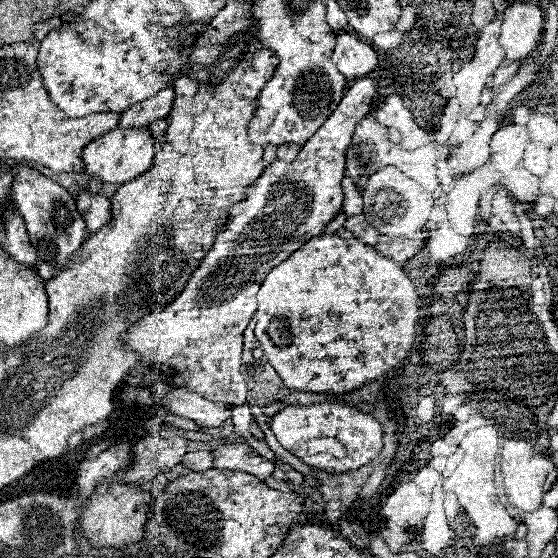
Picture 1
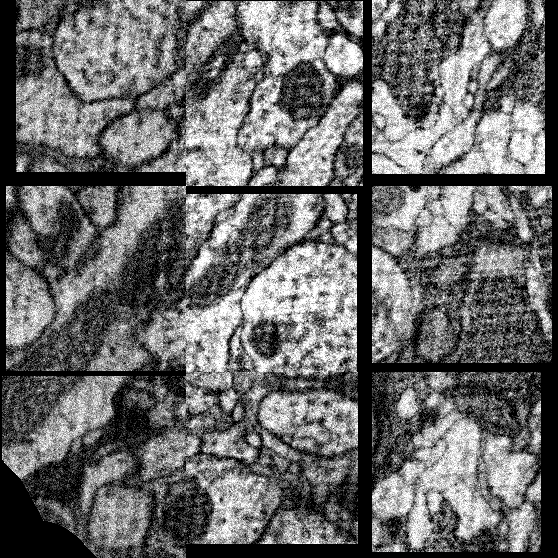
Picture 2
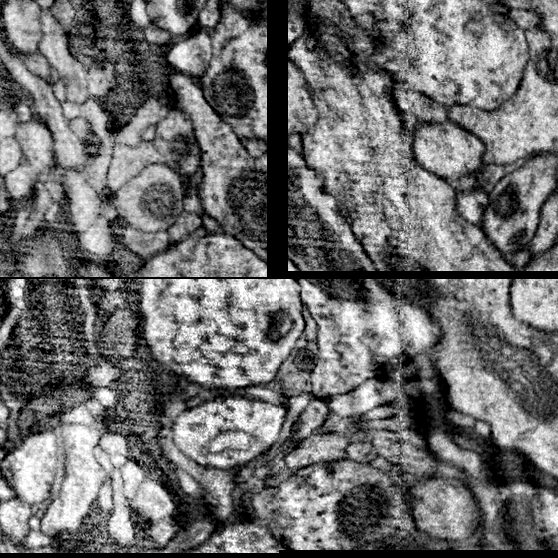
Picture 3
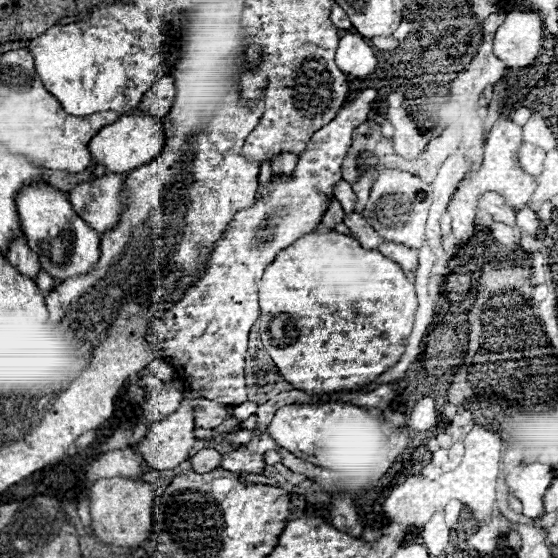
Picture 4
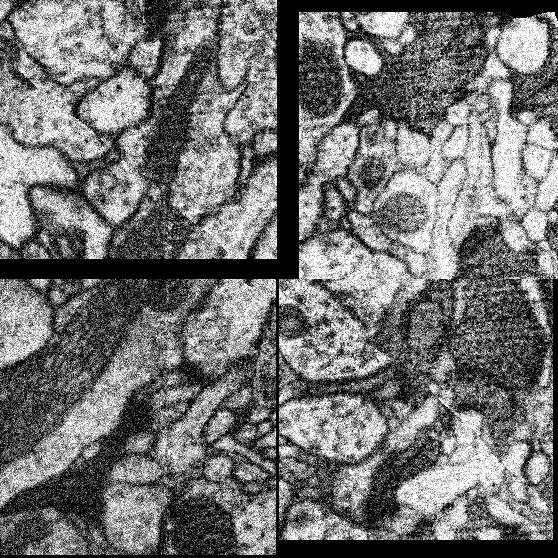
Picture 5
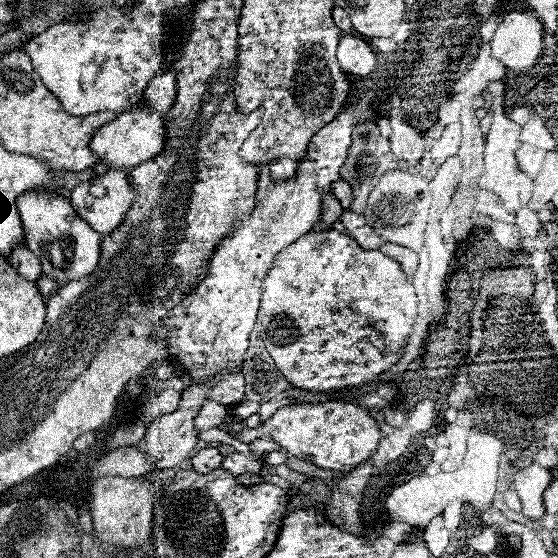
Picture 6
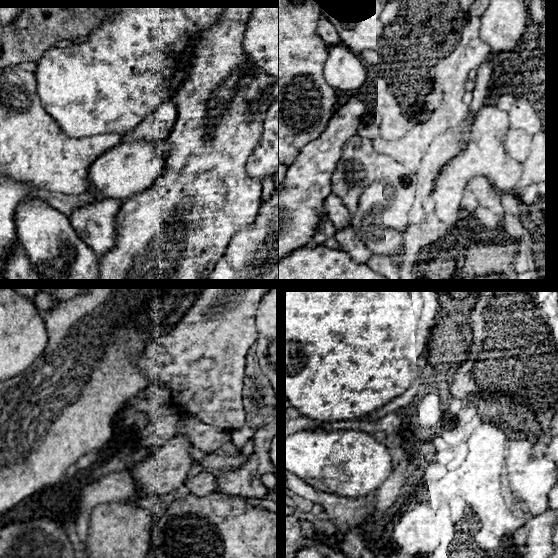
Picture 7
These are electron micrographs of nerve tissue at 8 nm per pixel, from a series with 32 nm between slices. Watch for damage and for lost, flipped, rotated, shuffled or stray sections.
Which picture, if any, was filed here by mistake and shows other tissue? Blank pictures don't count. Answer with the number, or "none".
none

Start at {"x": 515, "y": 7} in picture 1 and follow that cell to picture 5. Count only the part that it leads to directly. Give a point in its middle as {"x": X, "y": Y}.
{"x": 525, "y": 42}

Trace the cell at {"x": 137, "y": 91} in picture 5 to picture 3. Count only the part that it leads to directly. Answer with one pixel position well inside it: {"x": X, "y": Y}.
{"x": 447, "y": 151}

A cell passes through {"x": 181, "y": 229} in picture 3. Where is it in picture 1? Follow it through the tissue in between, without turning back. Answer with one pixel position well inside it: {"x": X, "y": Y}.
{"x": 358, "y": 224}

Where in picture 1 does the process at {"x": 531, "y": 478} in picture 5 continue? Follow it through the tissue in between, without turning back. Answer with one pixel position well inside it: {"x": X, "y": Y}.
{"x": 553, "y": 498}

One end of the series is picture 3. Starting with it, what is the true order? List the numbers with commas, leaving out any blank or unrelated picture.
3, 1, 2, 7, 4, 6, 5

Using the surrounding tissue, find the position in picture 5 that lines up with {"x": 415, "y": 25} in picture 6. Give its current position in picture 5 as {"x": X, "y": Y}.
{"x": 422, "y": 26}

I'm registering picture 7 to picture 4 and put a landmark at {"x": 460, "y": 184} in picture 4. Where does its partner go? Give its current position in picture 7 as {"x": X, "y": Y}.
{"x": 444, "y": 169}

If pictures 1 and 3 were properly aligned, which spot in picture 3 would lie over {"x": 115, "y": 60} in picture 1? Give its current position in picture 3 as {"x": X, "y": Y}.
{"x": 450, "y": 52}

